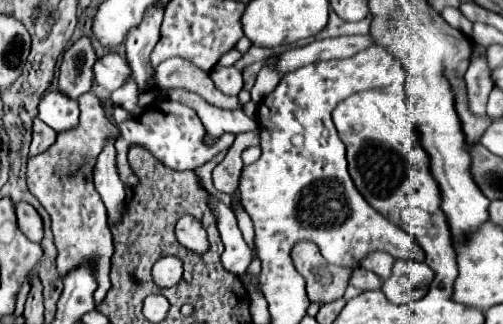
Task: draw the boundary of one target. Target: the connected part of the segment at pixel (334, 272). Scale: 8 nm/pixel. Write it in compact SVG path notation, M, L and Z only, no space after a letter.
M297 242L291 250L291 258L297 272L306 280L310 302L331 302L345 294L351 278L351 268L327 264L313 242Z

